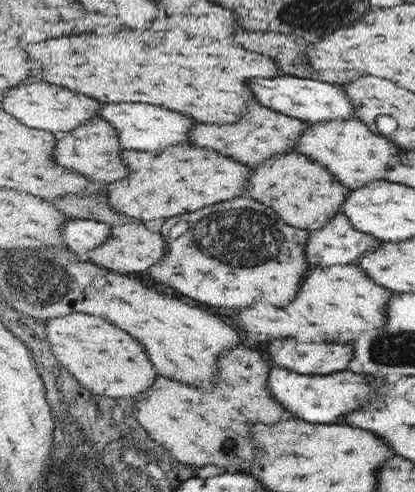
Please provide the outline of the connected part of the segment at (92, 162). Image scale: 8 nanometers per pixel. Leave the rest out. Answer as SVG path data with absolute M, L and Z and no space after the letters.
M103 117L92 118L79 128L59 135L59 150L56 150L59 152L59 156L56 156L56 159L60 165L79 171L95 182L111 184L119 178L127 178L129 172L127 172L125 164L119 160L122 148L119 148L120 140L117 136L118 132L111 122L103 120Z

